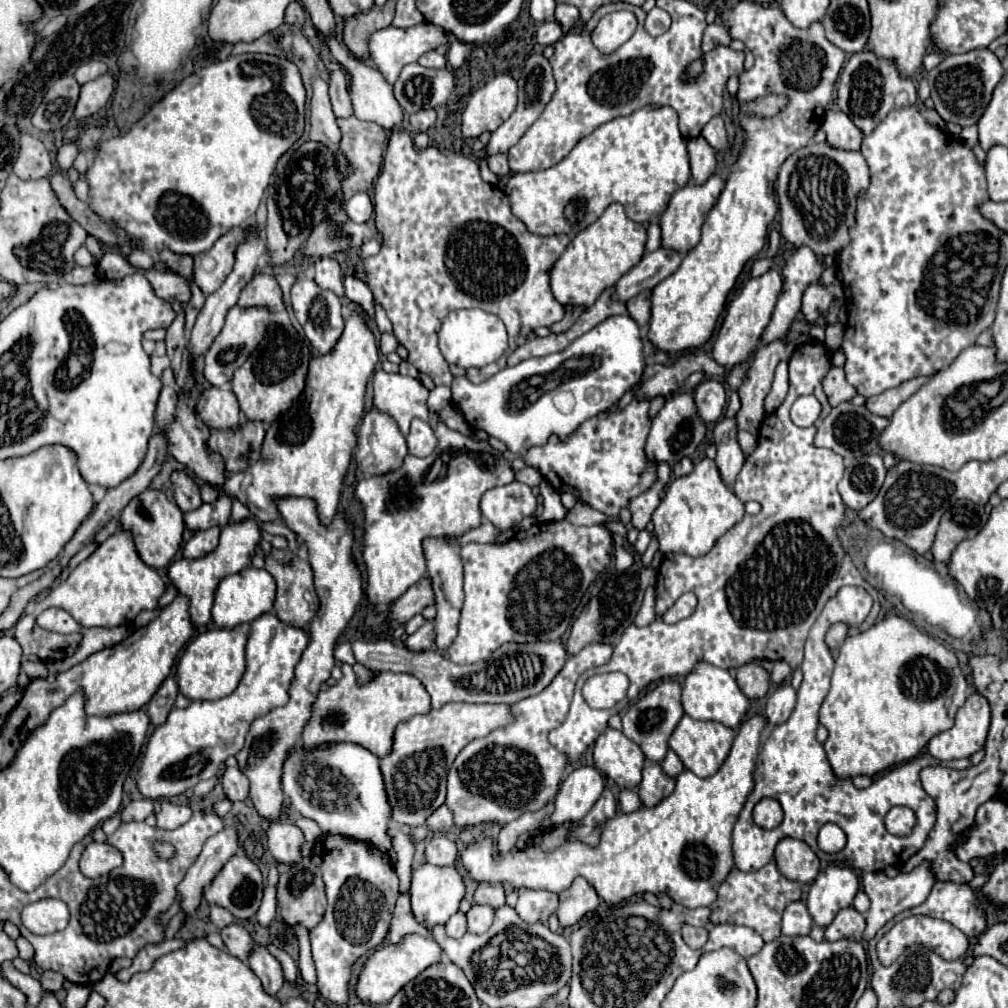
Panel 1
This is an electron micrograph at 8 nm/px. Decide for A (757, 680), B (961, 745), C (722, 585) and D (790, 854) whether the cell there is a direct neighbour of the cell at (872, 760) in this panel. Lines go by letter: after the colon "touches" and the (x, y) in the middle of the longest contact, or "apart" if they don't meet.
A: apart
B: touches (953, 722)
C: touches (867, 628)
D: apart

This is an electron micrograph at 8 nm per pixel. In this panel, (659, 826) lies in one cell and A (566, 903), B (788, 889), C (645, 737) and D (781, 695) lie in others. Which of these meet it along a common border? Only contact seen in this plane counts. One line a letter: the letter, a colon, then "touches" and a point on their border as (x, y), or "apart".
A: touches (588, 884)
B: touches (720, 884)
C: apart
D: touches (765, 721)

